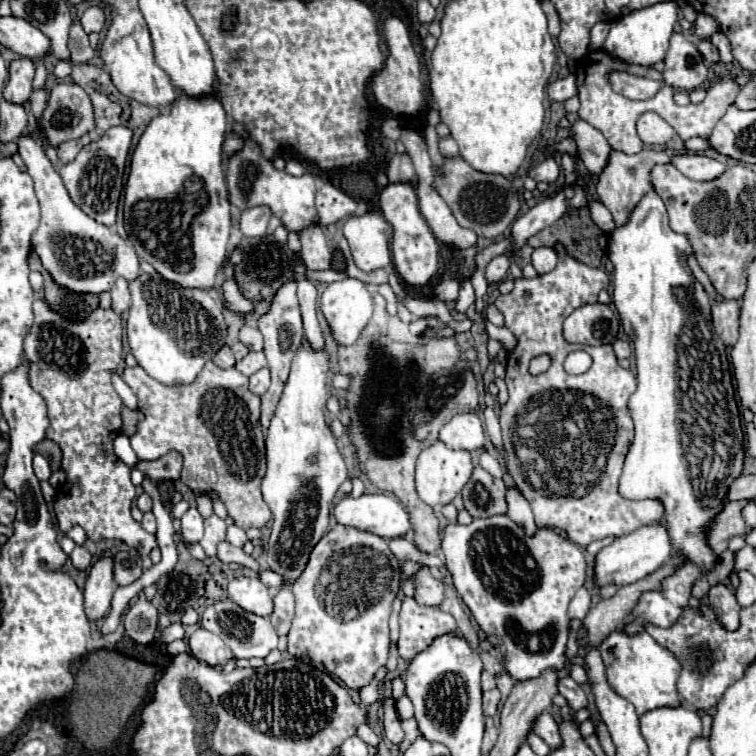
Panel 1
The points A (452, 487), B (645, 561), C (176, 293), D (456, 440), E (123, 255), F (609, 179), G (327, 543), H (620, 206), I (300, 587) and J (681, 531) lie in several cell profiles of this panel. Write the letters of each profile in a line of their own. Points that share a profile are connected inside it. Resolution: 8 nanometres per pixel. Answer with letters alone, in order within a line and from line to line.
A
B
C
D
E
F H
G I
J

